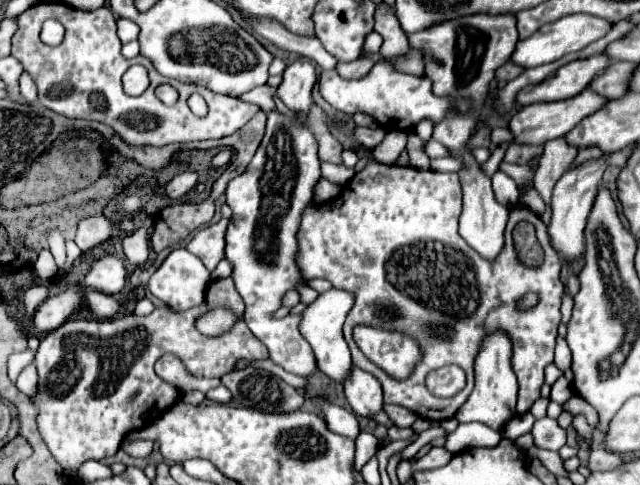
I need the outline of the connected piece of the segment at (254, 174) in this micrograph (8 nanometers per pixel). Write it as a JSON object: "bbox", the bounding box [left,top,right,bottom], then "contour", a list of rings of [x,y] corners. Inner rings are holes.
{"bbox":[226,111,320,377],"contour":[[[270,111],[266,135],[264,135],[254,159],[250,161],[246,171],[242,175],[234,177],[226,187],[226,205],[232,209],[232,217],[230,217],[230,223],[226,229],[226,259],[232,265],[230,277],[234,279],[236,291],[240,293],[240,297],[244,299],[244,305],[246,305],[244,321],[250,327],[250,331],[268,347],[270,359],[274,363],[278,363],[280,367],[284,367],[286,371],[296,373],[300,377],[310,375],[316,369],[314,353],[312,353],[308,341],[298,331],[300,315],[288,315],[286,319],[278,321],[278,319],[272,319],[272,313],[280,307],[280,299],[288,289],[294,289],[296,283],[304,283],[304,279],[298,275],[298,269],[294,263],[296,231],[298,231],[298,223],[300,223],[300,213],[312,201],[312,187],[316,185],[318,179],[320,179],[320,163],[318,163],[318,143],[314,139],[314,135],[304,125],[294,123],[284,113]],[[262,243],[266,243],[264,253],[258,251],[258,245],[262,245]]]}

